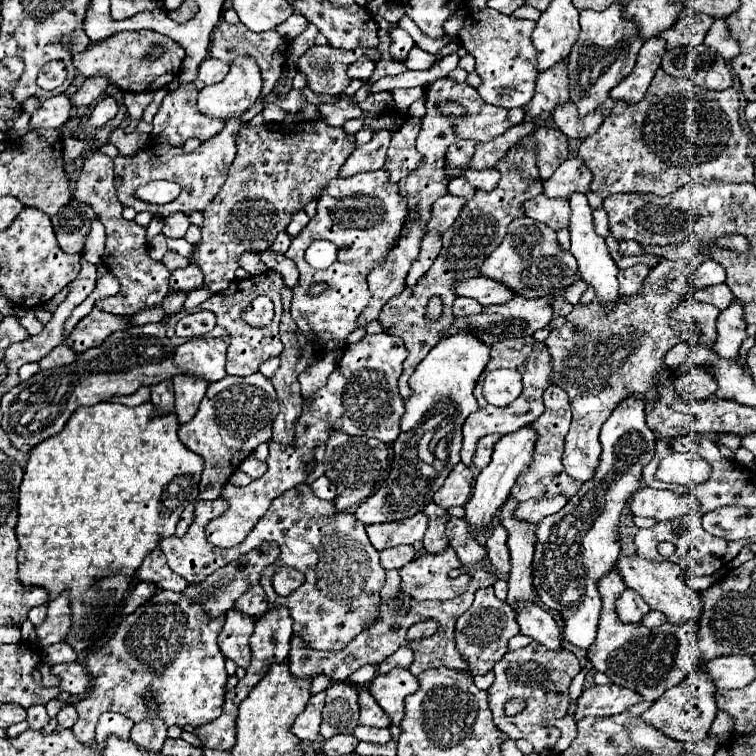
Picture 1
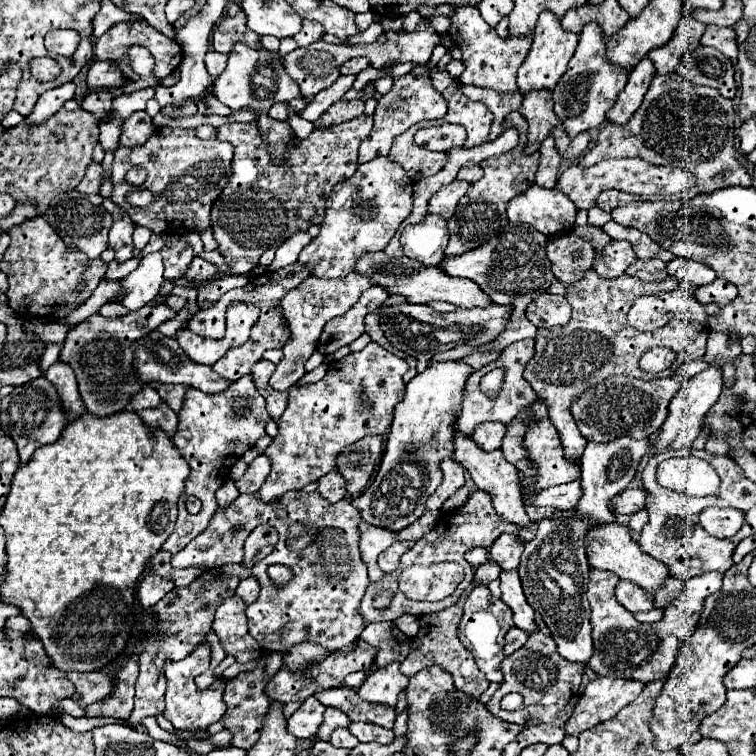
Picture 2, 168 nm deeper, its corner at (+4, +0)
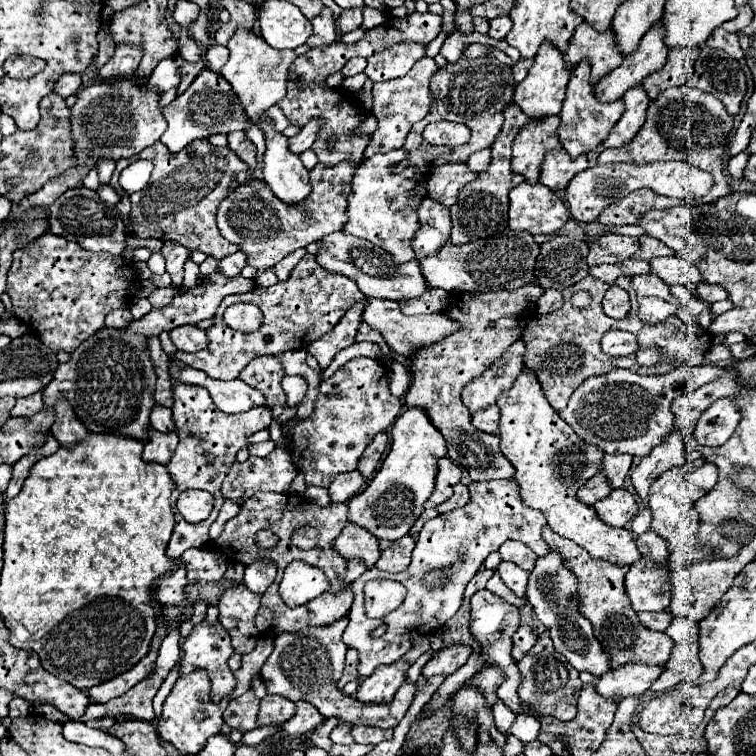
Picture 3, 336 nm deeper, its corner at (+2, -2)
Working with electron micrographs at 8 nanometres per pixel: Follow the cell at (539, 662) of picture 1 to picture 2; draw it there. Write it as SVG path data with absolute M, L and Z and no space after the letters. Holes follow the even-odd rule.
M532 633L526 641L526 645L518 651L514 651L510 657L504 659L502 663L502 675L504 681L500 683L498 691L492 695L492 699L488 701L488 711L508 723L516 723L522 729L546 723L546 725L554 725L554 727L564 727L568 717L574 711L574 705L580 697L580 681L582 681L582 671L584 665L582 663L572 663L568 659L564 659L558 651L556 651L556 643L552 637L544 635L544 633ZM518 691L524 695L524 703L518 711L508 713L500 709L500 699L506 693Z

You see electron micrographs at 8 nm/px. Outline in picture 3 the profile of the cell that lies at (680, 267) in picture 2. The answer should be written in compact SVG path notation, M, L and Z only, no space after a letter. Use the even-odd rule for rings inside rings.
M672 255L672 257L656 257L650 261L650 271L658 275L668 285L698 285L702 283L702 275L696 265L688 263L686 259Z

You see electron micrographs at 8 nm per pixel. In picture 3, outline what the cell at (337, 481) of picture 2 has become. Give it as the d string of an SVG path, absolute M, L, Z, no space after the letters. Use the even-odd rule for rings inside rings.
M358 469L350 471L350 473L338 475L336 481L328 489L332 503L344 503L344 501L348 501L350 497L354 497L364 487L364 483L366 483L366 479L358 473Z

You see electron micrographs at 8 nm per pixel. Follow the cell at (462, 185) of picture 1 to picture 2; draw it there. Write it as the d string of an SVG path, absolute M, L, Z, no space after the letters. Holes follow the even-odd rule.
M466 165L464 169L460 169L456 179L466 181L466 183L476 183L480 177L482 177L482 167L480 165Z

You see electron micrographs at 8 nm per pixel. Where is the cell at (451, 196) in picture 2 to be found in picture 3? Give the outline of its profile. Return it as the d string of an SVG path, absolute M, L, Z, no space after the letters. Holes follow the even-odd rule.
M450 163L432 169L428 175L428 197L444 203L454 205L458 199L458 191L476 179L476 173L468 169L466 163Z

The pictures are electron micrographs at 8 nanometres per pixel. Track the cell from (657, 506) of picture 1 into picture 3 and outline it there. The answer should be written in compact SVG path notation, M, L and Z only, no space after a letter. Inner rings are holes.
M614 489L606 499L596 501L594 509L598 517L608 525L624 527L638 513L638 503L626 489Z

